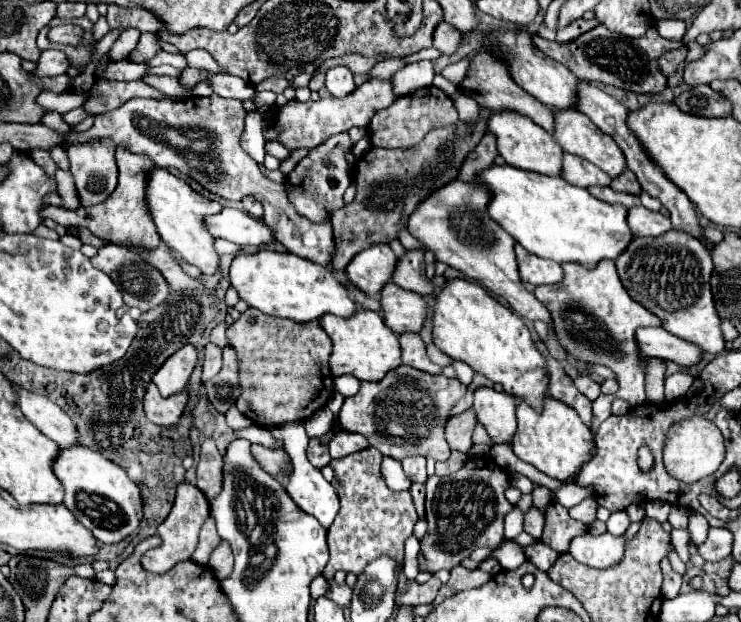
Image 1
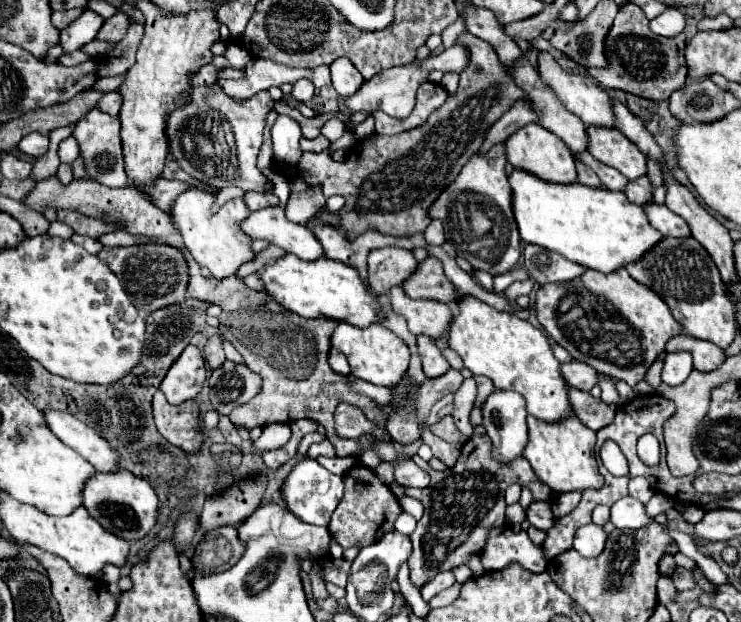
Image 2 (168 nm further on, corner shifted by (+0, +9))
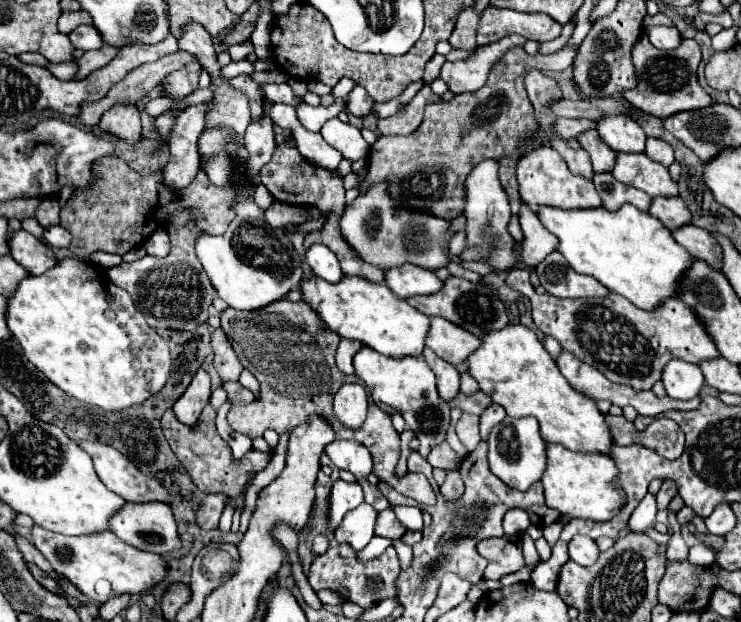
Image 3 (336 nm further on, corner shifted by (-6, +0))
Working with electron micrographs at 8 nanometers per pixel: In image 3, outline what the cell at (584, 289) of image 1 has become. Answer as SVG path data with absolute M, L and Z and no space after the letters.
M510 270L506 282L512 290L530 298L534 324L546 336L556 338L564 350L600 370L608 380L628 384L638 392L650 390L660 380L662 370L670 360L698 364L700 360L720 356L702 322L684 302L676 298L668 298L656 310L646 312L616 292L610 292L606 298L538 296L534 288L530 288L526 270Z

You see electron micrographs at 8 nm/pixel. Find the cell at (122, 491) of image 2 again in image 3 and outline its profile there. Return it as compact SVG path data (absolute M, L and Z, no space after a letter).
M126 502L126 506L122 506L118 514L114 514L114 520L110 520L110 530L126 544L154 554L164 554L180 546L176 520L170 506L166 506L164 502Z

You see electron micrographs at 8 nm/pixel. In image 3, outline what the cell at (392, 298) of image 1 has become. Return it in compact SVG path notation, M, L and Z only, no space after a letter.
M432 316L430 334L426 336L426 346L432 348L446 362L458 364L464 362L480 346L480 342L468 330L450 324L450 320Z

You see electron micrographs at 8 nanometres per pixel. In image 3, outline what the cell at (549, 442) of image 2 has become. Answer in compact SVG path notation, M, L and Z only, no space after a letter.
M546 442L546 470L542 474L544 496L550 508L570 518L590 518L590 520L610 520L624 506L626 496L616 484L616 466L606 454L578 454L564 446Z

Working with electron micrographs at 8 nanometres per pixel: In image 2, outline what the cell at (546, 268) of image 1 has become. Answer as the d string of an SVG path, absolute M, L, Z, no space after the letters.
M526 245L524 249L524 267L540 285L546 283L564 283L580 277L586 269L560 257L554 251L548 251L540 245Z

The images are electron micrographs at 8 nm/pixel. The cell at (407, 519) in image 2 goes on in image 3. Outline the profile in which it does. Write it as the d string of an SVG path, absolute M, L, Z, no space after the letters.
M390 506L406 530L422 530L422 512L414 506Z

